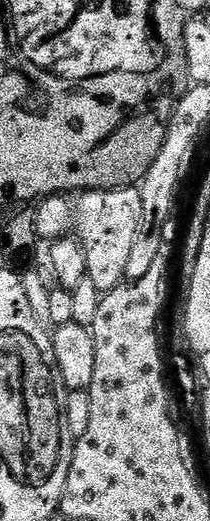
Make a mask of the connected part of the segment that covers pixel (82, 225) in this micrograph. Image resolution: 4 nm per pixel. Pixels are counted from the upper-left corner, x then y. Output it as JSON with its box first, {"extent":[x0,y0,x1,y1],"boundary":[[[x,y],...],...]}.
{"extent":[36,187,142,294],"boundary":[[[137,187],[84,192],[77,198],[66,194],[48,196],[37,205],[36,215],[38,235],[45,239],[47,236],[47,241],[53,242],[76,233],[76,239],[86,255],[87,277],[99,294],[110,292],[126,280],[132,242],[136,242],[136,230],[142,217],[142,193]]]}

